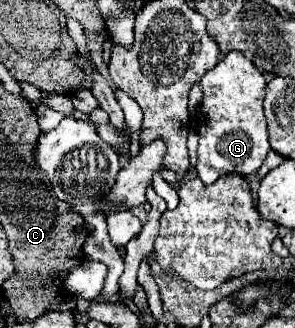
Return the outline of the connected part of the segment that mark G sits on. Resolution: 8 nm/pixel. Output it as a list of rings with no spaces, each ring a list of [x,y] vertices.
[[[229,51],[201,79],[203,105],[199,107],[199,159],[195,171],[203,183],[215,183],[225,173],[251,175],[271,151],[263,117],[265,75],[239,51]]]

